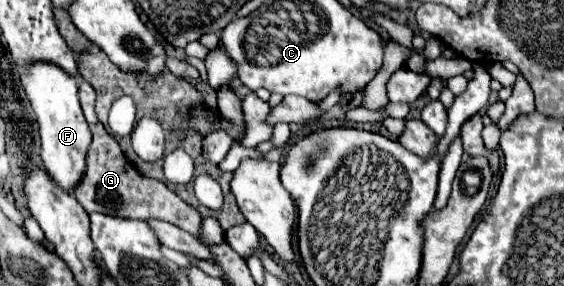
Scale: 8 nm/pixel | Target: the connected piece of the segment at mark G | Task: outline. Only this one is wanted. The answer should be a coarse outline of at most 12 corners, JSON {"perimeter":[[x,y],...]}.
{"perimeter":[[94,113],[92,131],[74,197],[88,211],[162,219],[198,235],[200,213],[128,161]]}

